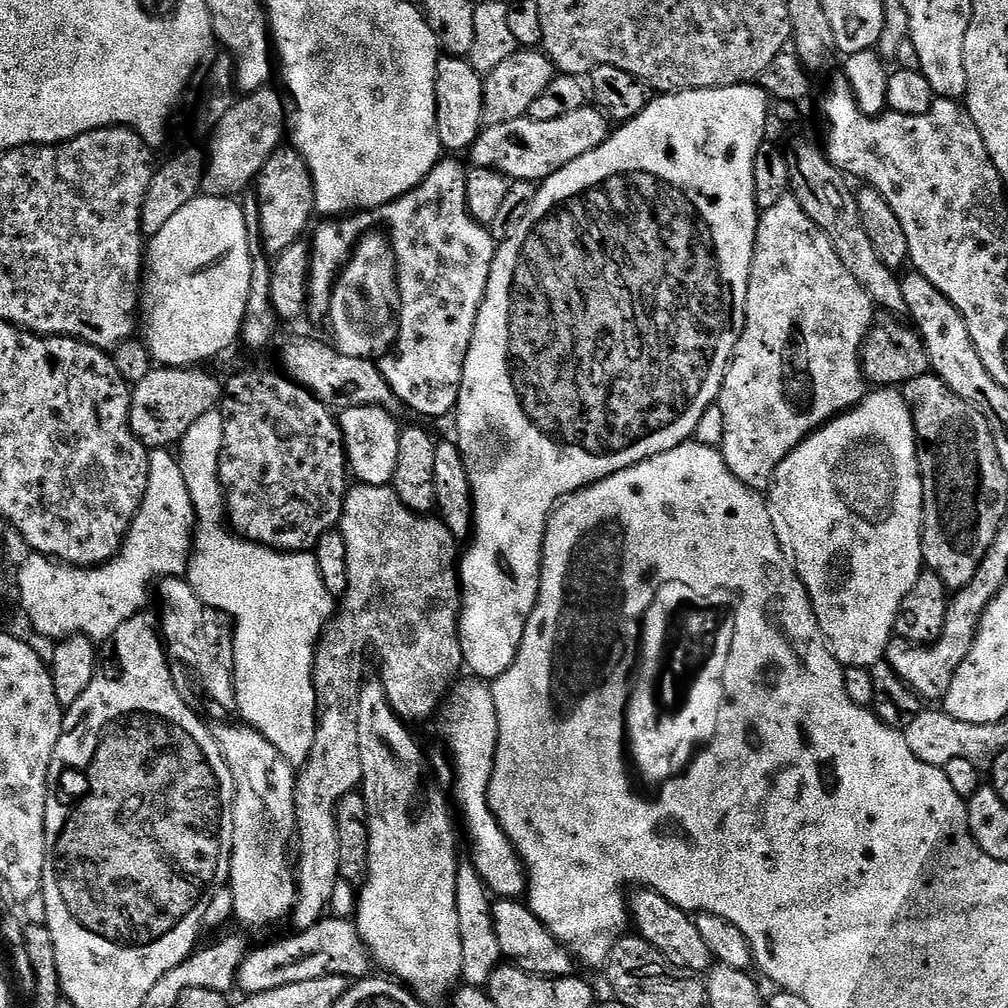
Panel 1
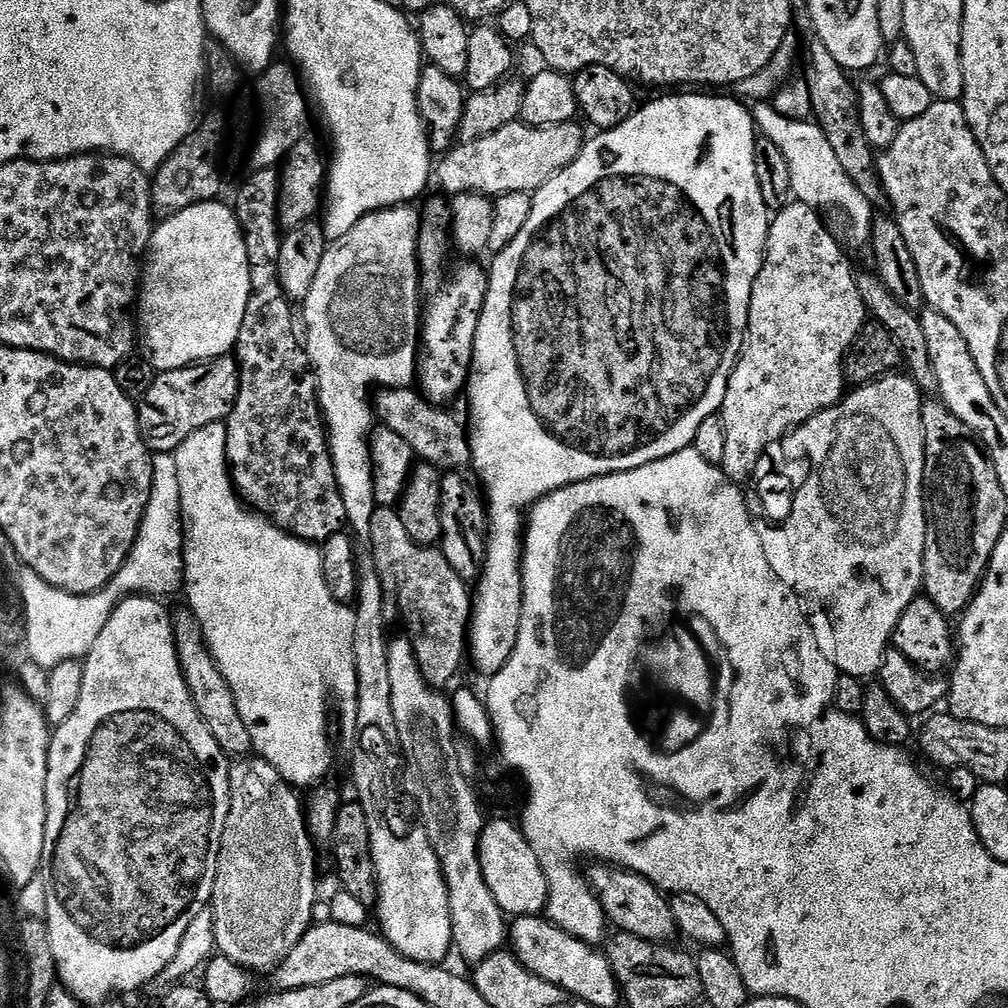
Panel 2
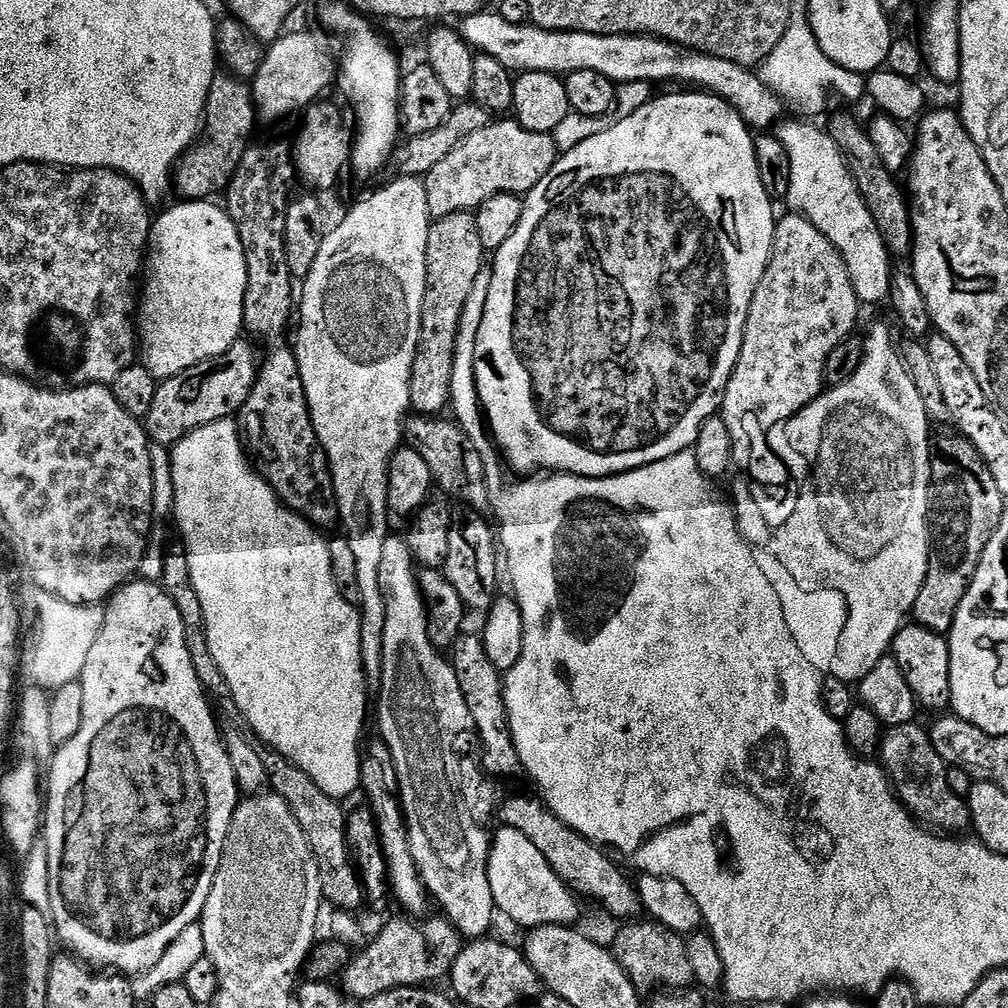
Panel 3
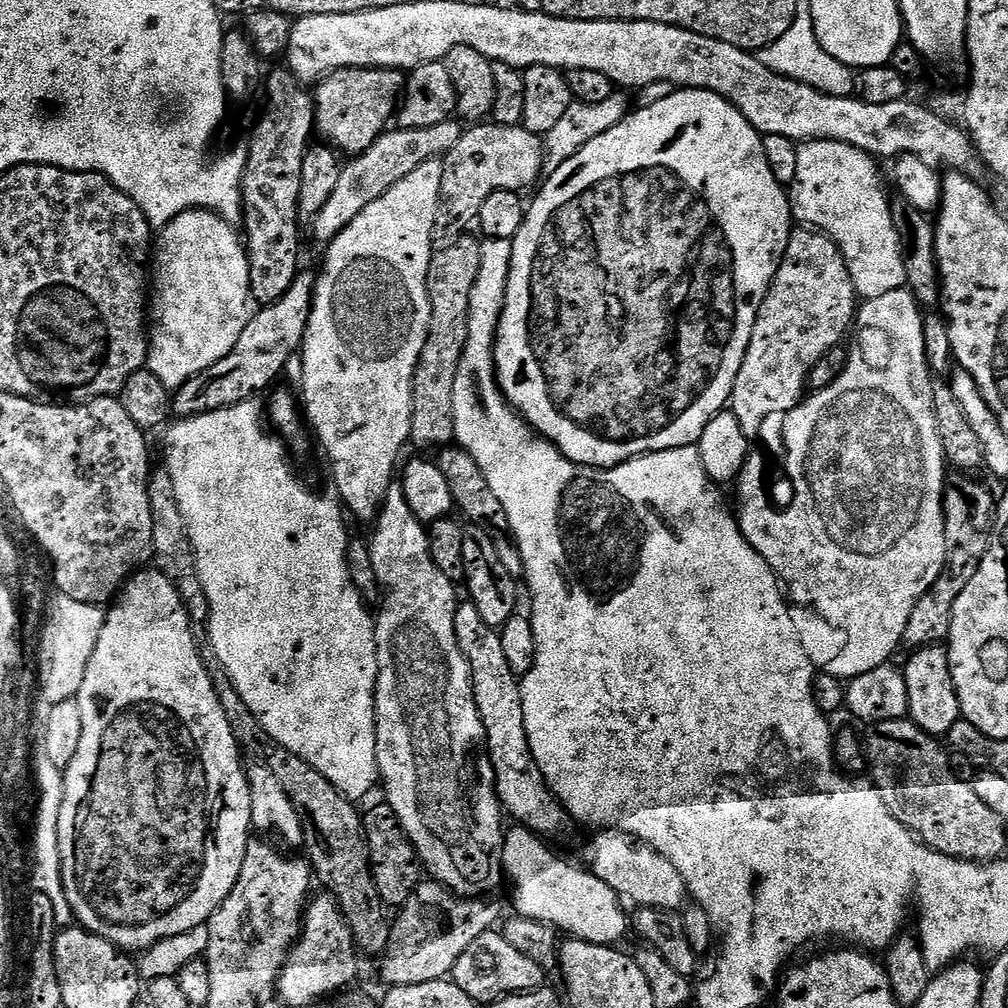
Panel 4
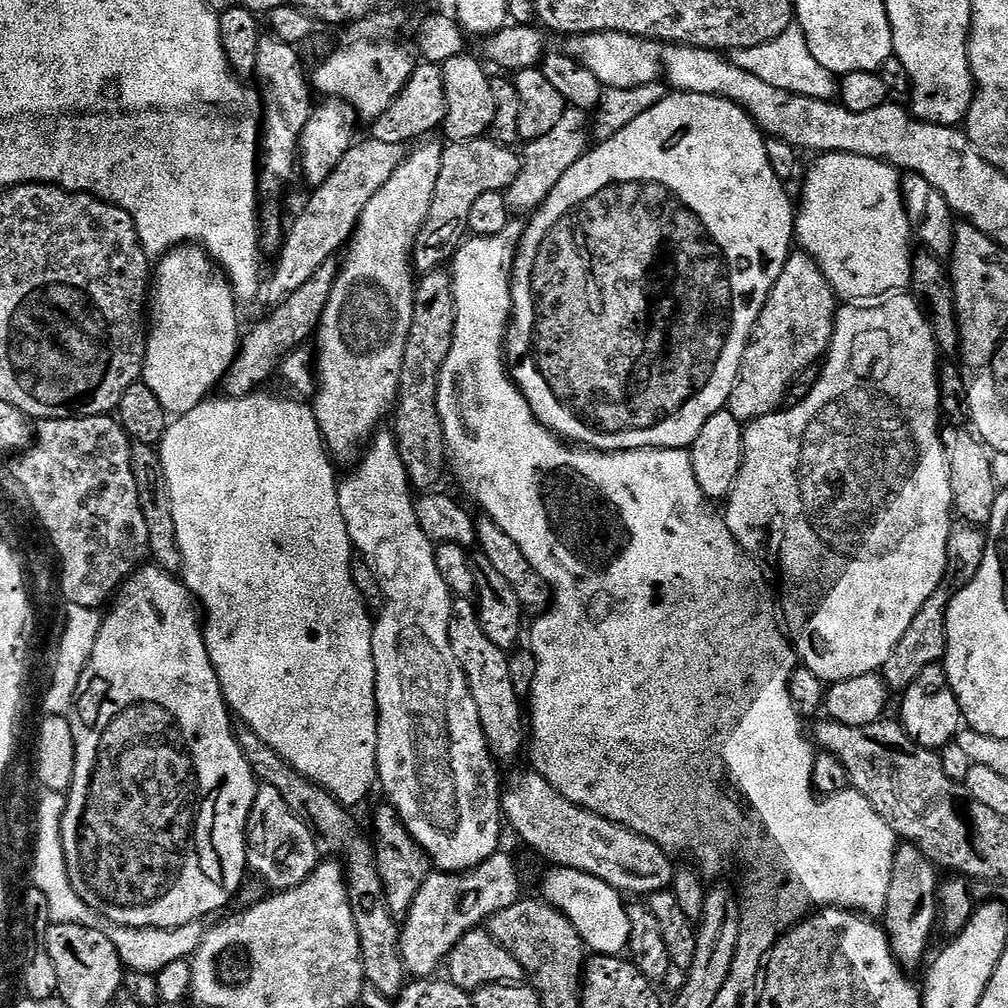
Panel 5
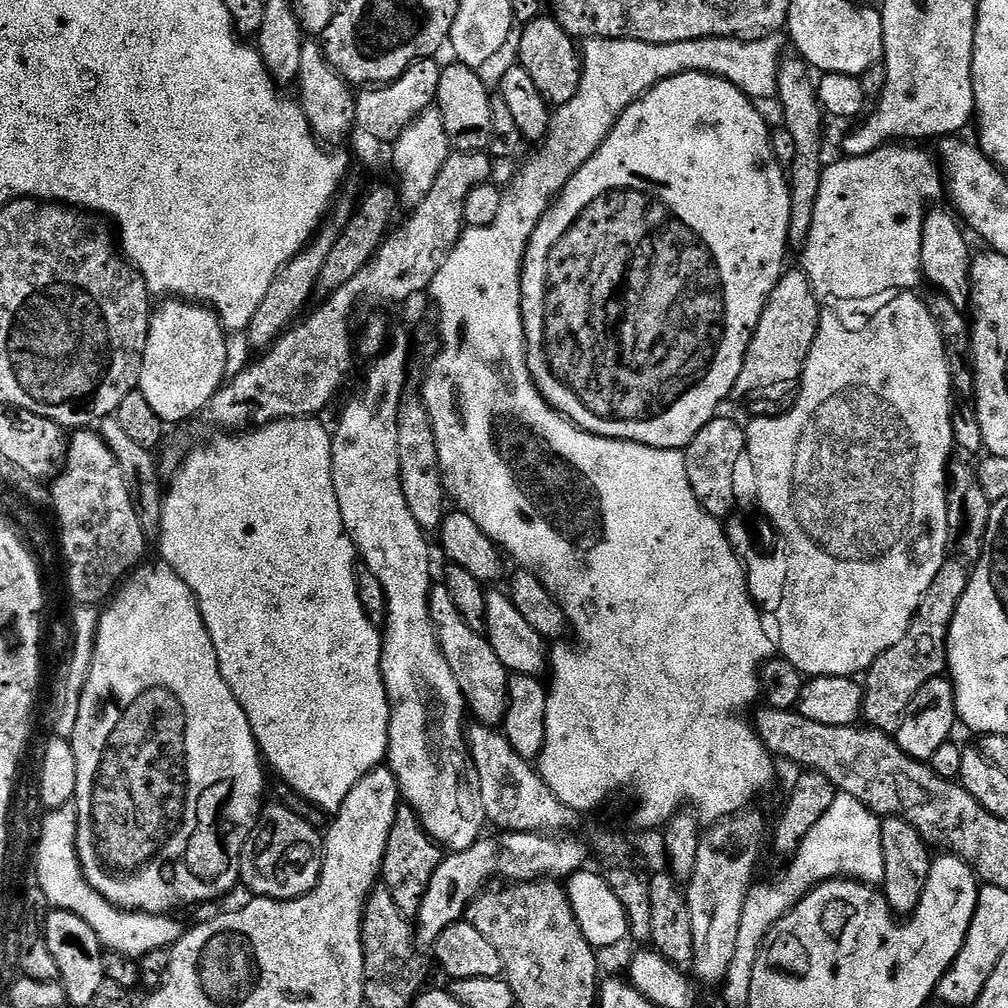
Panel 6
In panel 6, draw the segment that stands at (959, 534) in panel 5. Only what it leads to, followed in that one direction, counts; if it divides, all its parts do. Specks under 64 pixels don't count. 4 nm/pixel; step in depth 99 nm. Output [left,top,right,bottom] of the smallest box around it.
[862,558,970,734]

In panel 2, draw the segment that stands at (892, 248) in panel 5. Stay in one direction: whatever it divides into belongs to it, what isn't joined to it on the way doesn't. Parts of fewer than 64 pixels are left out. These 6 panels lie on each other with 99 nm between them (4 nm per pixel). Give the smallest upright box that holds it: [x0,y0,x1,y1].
[751,102,874,245]

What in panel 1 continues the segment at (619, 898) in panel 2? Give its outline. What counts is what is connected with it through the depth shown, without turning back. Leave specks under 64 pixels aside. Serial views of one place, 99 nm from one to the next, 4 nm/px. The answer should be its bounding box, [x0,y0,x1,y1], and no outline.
[626,890,714,974]

